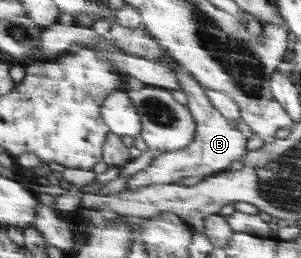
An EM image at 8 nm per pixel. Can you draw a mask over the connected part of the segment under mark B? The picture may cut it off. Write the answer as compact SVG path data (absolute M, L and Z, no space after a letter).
M184 67L171 69L179 78L180 90L188 97L187 107L196 122L196 132L193 141L186 148L179 151L163 151L162 154L152 159L146 168L128 177L126 189L134 190L148 185L164 185L180 181L188 176L208 177L226 170L232 162L243 160L246 154L248 138L230 125L212 105L206 96L205 86L200 84Z

